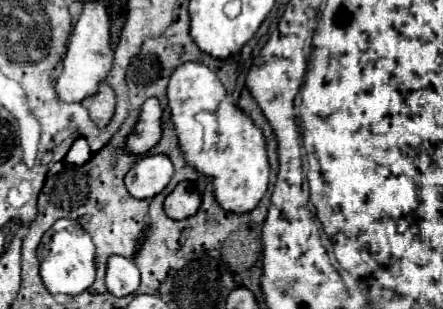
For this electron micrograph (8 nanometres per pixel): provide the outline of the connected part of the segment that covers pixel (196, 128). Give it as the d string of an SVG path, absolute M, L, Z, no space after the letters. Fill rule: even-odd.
M198 62L182 64L170 76L168 106L172 110L172 122L176 126L184 158L198 172L202 172L210 178L210 182L214 184L214 196L216 196L218 204L226 212L236 212L236 214L244 214L244 212L250 212L252 208L256 208L256 204L266 194L268 176L270 176L266 138L264 138L262 130L252 122L252 118L246 112L242 112L238 108L238 104L228 100L226 88L220 82L220 78L204 64L198 64Z

